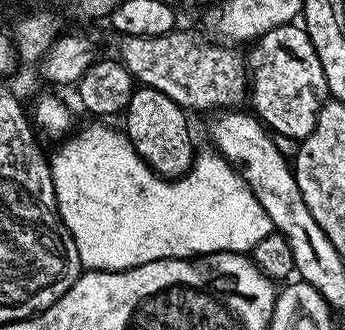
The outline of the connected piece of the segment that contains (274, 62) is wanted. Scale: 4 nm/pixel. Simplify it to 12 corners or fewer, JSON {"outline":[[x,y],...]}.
{"outline":[[307,28],[254,40],[249,103],[276,136],[313,133],[329,92]]}

